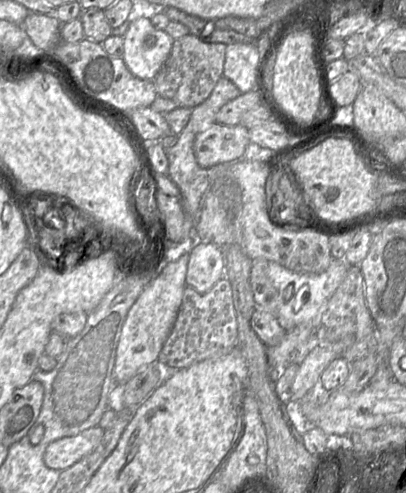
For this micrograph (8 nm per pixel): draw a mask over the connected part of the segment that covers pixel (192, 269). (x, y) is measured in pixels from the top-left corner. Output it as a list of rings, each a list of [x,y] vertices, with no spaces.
[[[201,242],[189,255],[186,285],[197,292],[208,292],[226,276],[226,259],[220,246],[211,242]]]

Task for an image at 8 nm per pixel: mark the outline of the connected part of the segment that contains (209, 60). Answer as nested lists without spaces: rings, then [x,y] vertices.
[[[190,34],[174,40],[167,60],[153,80],[157,94],[181,107],[193,109],[200,105],[223,75],[225,50],[224,44],[209,43]]]

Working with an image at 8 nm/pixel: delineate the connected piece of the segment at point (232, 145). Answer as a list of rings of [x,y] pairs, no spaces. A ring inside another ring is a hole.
[[[214,123],[201,132],[194,143],[198,164],[209,169],[218,164],[231,164],[242,159],[250,144],[249,130],[242,125]]]

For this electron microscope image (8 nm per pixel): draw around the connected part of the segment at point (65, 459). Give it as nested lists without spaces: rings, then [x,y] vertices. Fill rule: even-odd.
[[[97,425],[76,436],[55,440],[47,446],[44,462],[51,469],[63,471],[92,453],[100,444],[103,435],[104,429]]]

